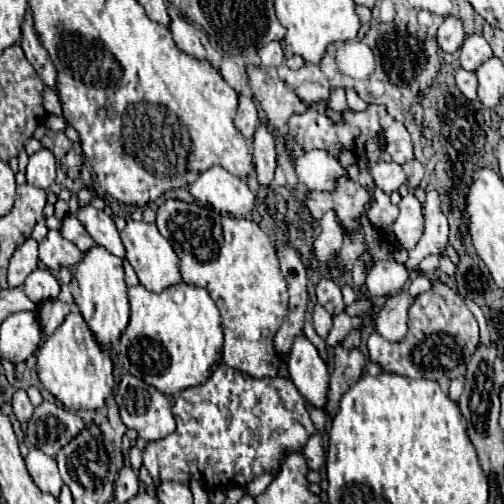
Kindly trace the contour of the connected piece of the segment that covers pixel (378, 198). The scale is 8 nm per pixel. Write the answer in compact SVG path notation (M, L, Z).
M375 189L375 195L373 195L373 207L367 211L367 217L373 225L377 225L379 229L387 227L387 223L393 223L395 221L395 215L399 213L399 209L389 201L389 195L385 195L383 191Z

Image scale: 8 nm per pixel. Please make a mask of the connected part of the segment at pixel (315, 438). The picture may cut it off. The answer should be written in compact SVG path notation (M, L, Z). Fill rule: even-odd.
M315 431L307 445L305 445L305 457L307 457L307 463L311 469L321 469L323 467L323 461L325 461L325 447L323 447L323 435L319 431Z

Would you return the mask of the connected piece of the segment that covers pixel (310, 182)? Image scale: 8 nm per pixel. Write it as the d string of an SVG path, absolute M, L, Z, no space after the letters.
M319 149L307 151L303 157L295 159L293 165L299 181L309 191L333 193L337 187L337 181L341 177L347 177L347 171L341 167L341 163L327 151L319 151Z

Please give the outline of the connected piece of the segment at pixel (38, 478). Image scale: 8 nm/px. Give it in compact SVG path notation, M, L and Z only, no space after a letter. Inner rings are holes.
M33 447L33 449L29 449L29 455L25 457L25 465L27 465L31 479L43 493L51 493L53 497L59 497L63 481L59 477L57 463L53 457L49 457L43 451L39 451L37 447Z

